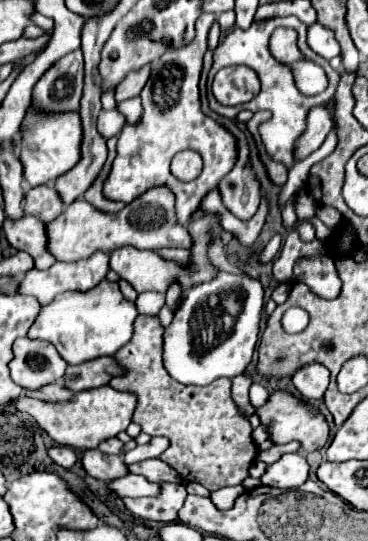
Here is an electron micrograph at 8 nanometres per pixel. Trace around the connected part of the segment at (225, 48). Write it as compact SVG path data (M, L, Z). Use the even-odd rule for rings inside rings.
M294 16L290 18L270 18L270 20L264 20L264 22L254 22L248 30L240 30L240 28L234 28L220 44L218 48L214 50L214 66L210 70L210 78L224 66L232 66L232 64L244 64L244 66L250 66L252 70L256 70L256 74L260 76L260 82L262 82L262 90L256 98L252 98L248 104L240 104L240 106L222 106L222 104L216 104L216 98L210 94L208 100L210 100L210 108L216 110L218 114L226 116L226 118L236 118L236 114L240 110L252 110L252 112L258 112L258 110L270 110L272 117L269 121L264 122L258 128L262 140L264 140L264 146L268 155L277 162L284 162L286 166L292 166L294 160L292 160L292 150L294 150L295 141L306 128L306 116L308 116L308 110L312 106L318 106L322 102L328 102L332 100L332 92L336 90L336 84L340 80L340 74L336 70L330 68L328 60L316 56L308 44L306 44L306 26L296 20ZM276 28L294 28L298 33L298 48L302 52L304 58L316 62L318 66L324 68L326 76L328 76L328 88L316 96L304 96L298 88L296 88L296 82L294 82L294 76L292 76L291 70L284 64L280 64L272 54L270 54L270 48L268 48L268 40L272 36L272 32Z

